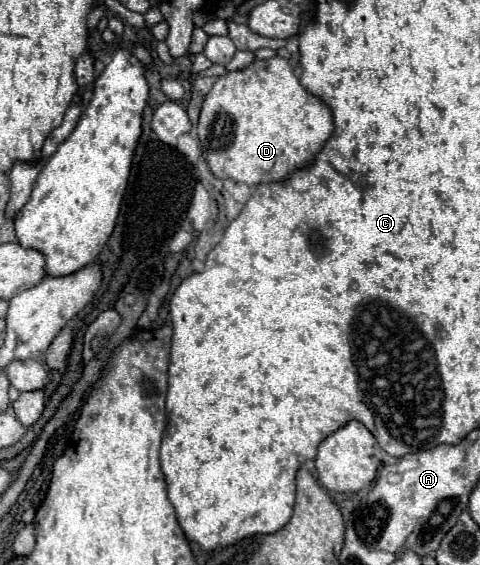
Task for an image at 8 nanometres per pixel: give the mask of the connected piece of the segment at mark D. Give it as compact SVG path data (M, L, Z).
M280 56L254 60L242 70L218 76L204 98L198 120L198 138L202 150L208 150L206 162L212 174L248 186L284 180L292 170L302 168L324 146L332 130L330 108L300 84L288 60Z

